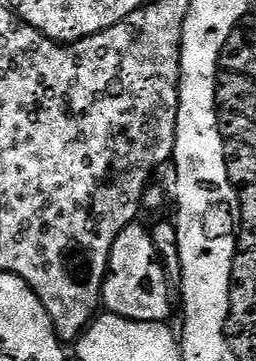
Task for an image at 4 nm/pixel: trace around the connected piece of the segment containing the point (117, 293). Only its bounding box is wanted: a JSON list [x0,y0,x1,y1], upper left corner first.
[103,222,172,324]

